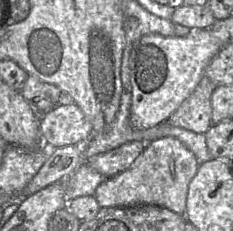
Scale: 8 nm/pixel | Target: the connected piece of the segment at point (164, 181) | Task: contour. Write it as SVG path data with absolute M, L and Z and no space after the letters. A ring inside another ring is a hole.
M173 137L156 139L146 143L130 168L102 182L94 197L100 208L155 205L185 215L188 187L198 167L195 155L181 141Z

